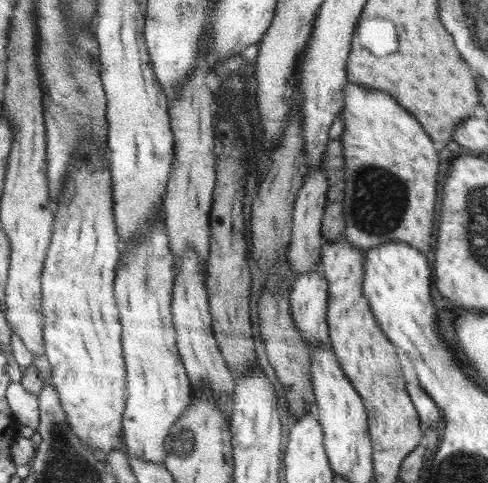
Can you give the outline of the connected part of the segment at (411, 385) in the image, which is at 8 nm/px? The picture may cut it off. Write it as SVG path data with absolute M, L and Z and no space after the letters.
M396 347L396 353L406 382L406 391L416 408L419 420L426 426L432 427L440 419L440 409L421 386L415 367L411 365L407 353L398 347Z

